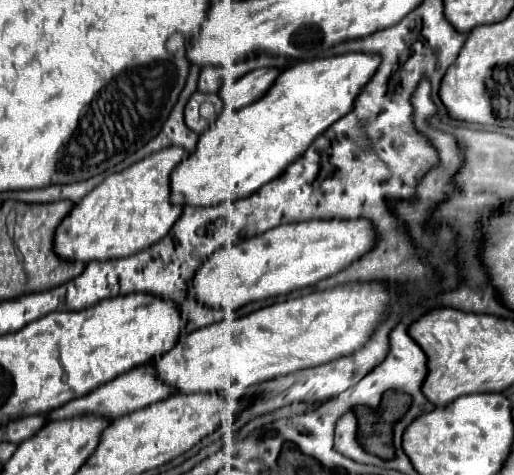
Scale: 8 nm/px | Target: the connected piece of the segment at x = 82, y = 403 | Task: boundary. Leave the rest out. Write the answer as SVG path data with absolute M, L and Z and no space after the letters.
M148 365L148 367L136 367L134 371L128 371L126 375L120 375L118 379L112 379L110 383L94 389L90 395L84 395L84 397L78 397L78 399L72 399L70 403L54 409L48 419L50 421L56 421L56 419L64 419L64 417L76 417L78 413L100 413L104 417L110 417L110 419L116 419L120 415L126 415L126 413L132 413L132 411L138 411L142 407L148 407L150 403L156 403L156 401L164 401L168 399L170 395L174 395L174 387L168 387L166 381L162 381L154 369L154 365Z

